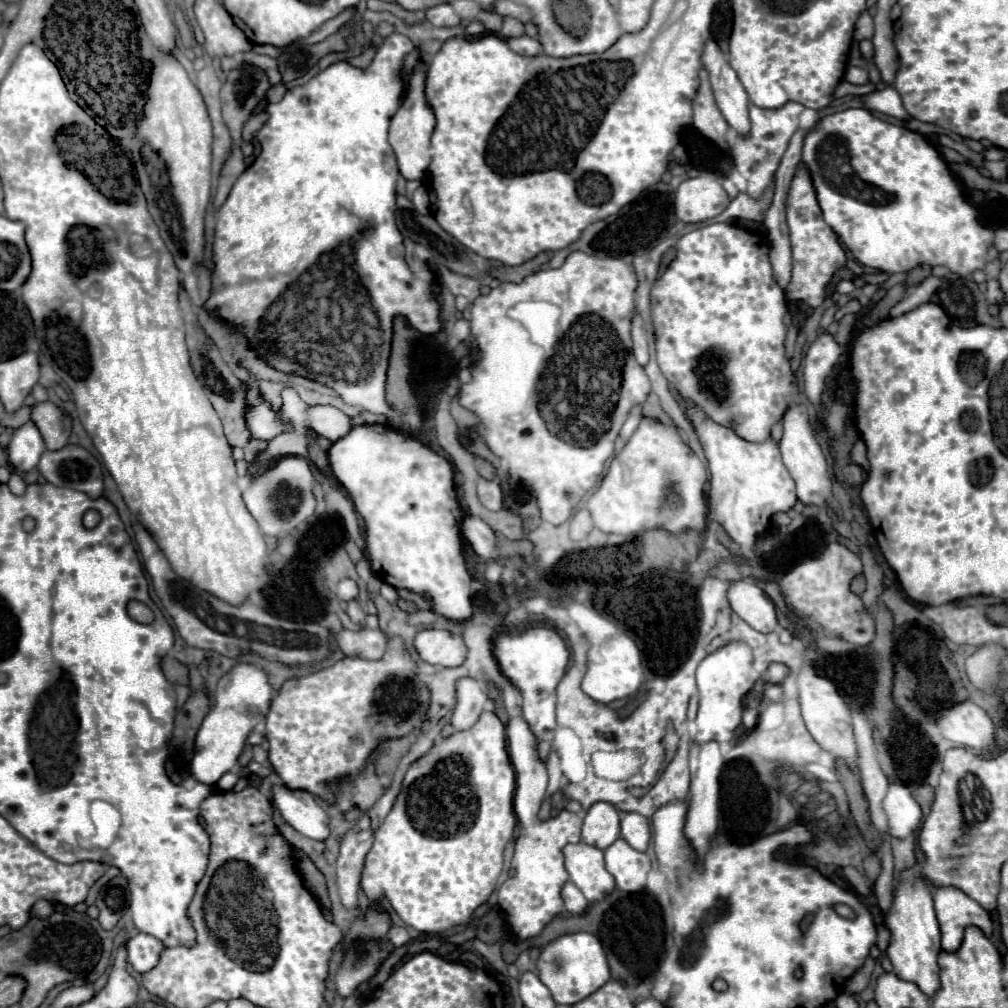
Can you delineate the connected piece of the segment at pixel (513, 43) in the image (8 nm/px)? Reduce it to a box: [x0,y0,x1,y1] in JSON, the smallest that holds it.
[506,36,542,56]

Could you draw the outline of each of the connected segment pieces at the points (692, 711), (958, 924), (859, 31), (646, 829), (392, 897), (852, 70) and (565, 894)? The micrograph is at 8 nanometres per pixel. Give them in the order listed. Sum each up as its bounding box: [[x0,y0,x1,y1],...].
[[674,670,700,722],[934,886,992,952],[854,12,874,38],[622,812,650,852],[362,712,516,934],[844,66,868,84],[562,882,588,914]]

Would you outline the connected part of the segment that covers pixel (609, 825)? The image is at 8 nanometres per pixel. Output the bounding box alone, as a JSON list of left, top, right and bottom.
[582,802,620,850]

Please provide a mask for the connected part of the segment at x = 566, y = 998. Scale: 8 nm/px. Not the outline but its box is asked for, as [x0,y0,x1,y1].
[536,932,610,1004]

